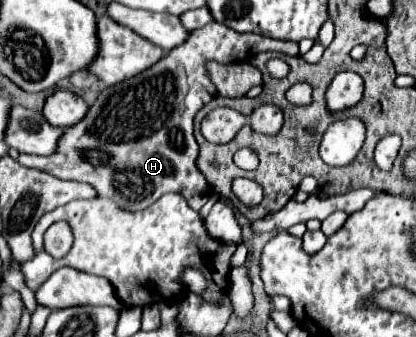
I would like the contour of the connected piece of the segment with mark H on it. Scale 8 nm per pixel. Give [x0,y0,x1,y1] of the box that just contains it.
[18,22,298,212]

